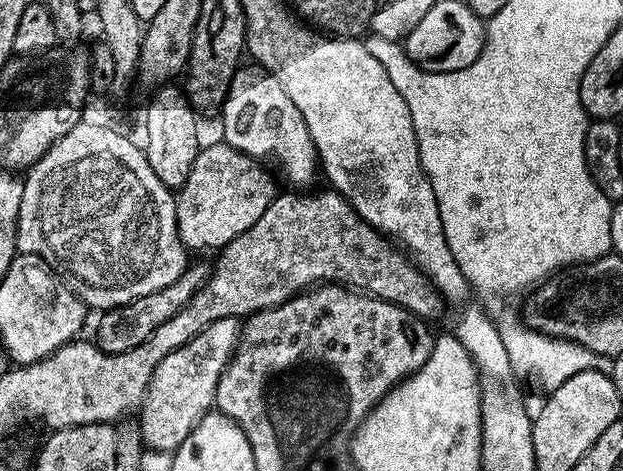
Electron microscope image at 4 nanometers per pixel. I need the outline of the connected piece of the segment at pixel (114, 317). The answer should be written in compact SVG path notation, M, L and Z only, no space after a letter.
M191 264L185 272L171 286L164 287L160 291L152 291L152 295L144 295L135 301L124 303L114 309L108 309L98 318L98 330L92 336L92 341L102 352L120 353L130 352L140 343L153 335L161 324L171 319L181 308L197 295L198 291L205 286L207 282L207 266Z

